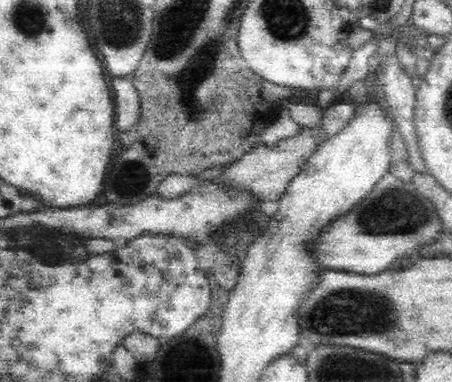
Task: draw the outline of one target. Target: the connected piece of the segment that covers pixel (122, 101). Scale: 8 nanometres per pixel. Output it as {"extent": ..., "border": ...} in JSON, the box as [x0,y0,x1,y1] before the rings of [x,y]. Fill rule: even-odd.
{"extent":[112,77,142,134],"border":[[[126,77],[112,78],[112,88],[116,104],[115,122],[122,134],[137,130],[141,119],[142,106],[140,106],[140,96],[138,89],[133,82]]]}

